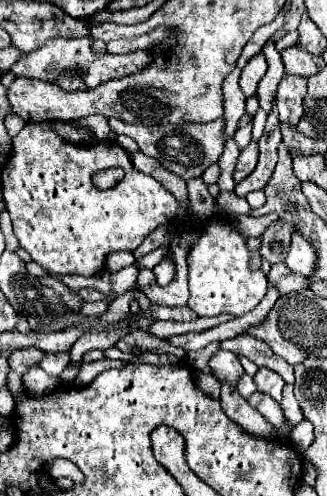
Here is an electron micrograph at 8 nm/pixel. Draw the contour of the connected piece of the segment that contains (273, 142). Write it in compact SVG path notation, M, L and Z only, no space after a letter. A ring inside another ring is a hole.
M274 107L268 113L264 133L262 133L262 137L258 141L258 147L260 147L258 165L256 165L256 169L246 179L236 183L236 189L234 189L236 195L246 197L250 191L262 189L264 183L268 183L268 179L270 179L270 175L274 171L274 165L278 161L278 145L282 141L282 135L280 135L278 127L280 127L280 119L278 119L278 109Z

